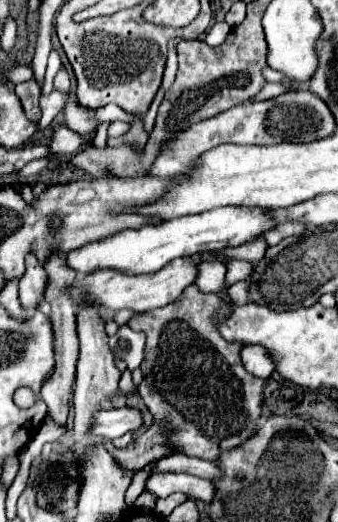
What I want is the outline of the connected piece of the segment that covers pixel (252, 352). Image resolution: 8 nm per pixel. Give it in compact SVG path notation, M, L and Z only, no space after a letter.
M251 345L243 349L243 365L249 373L267 379L275 371L275 359L261 345Z

